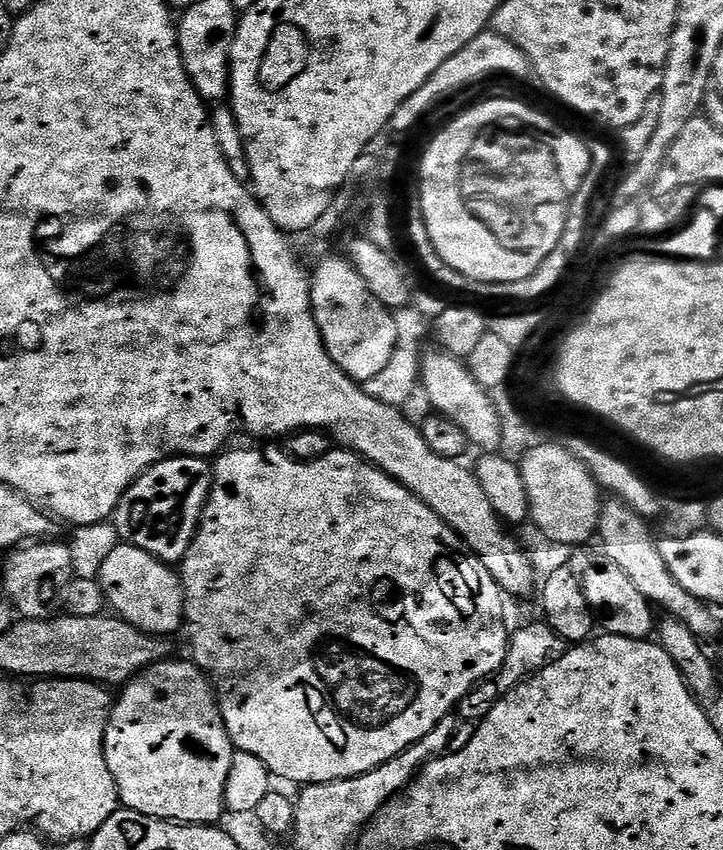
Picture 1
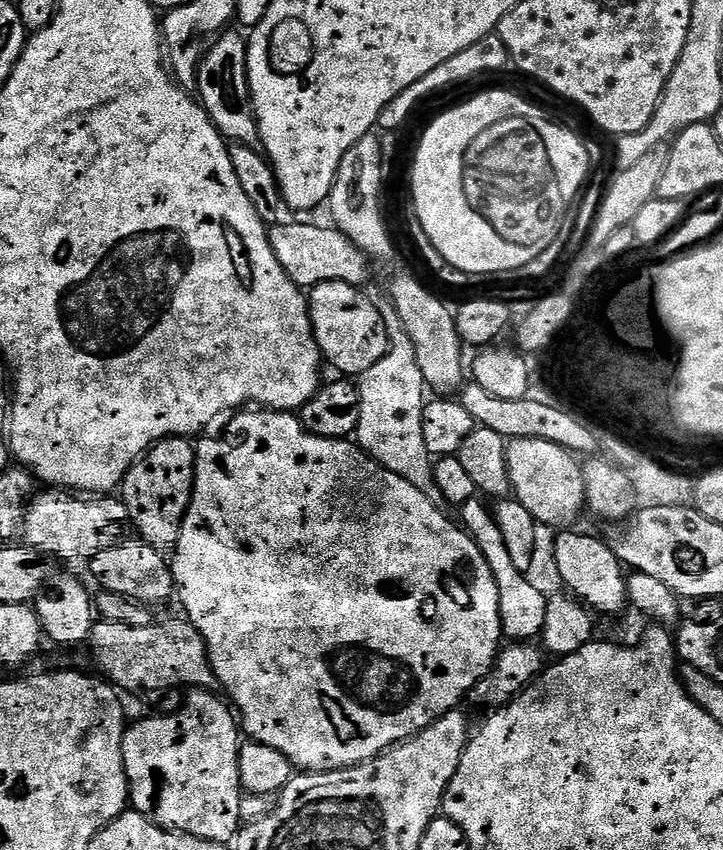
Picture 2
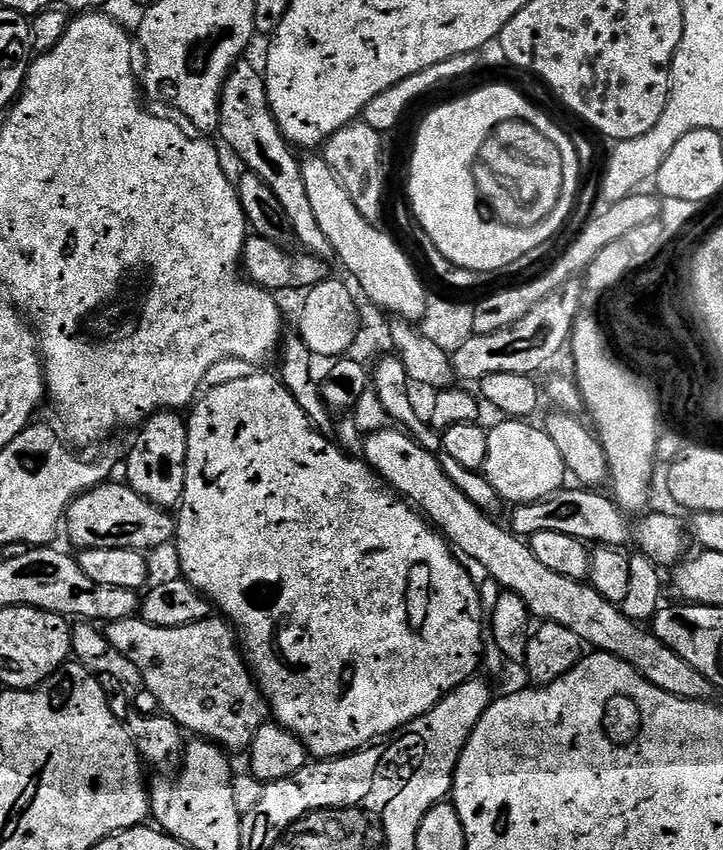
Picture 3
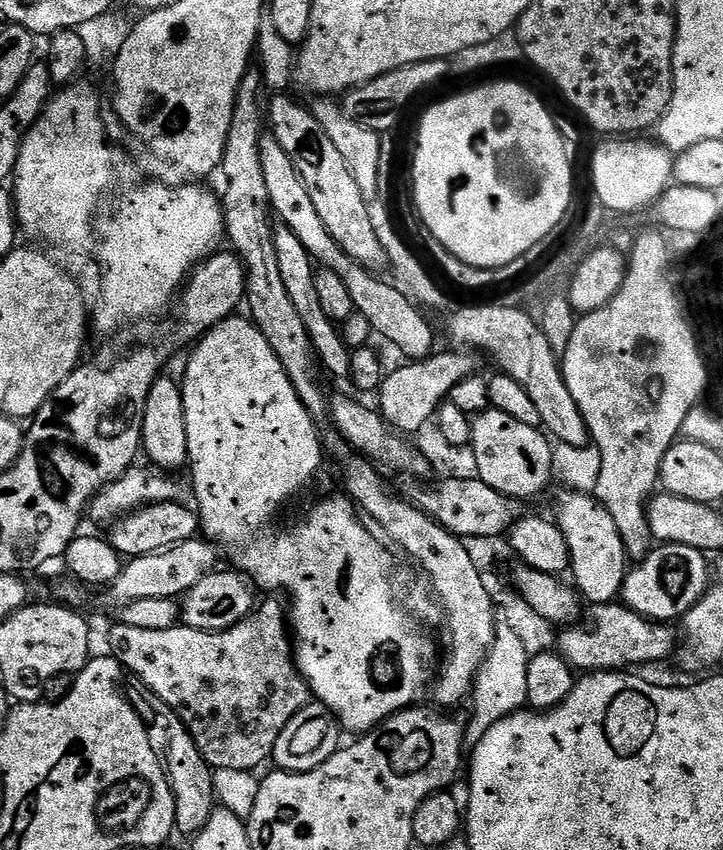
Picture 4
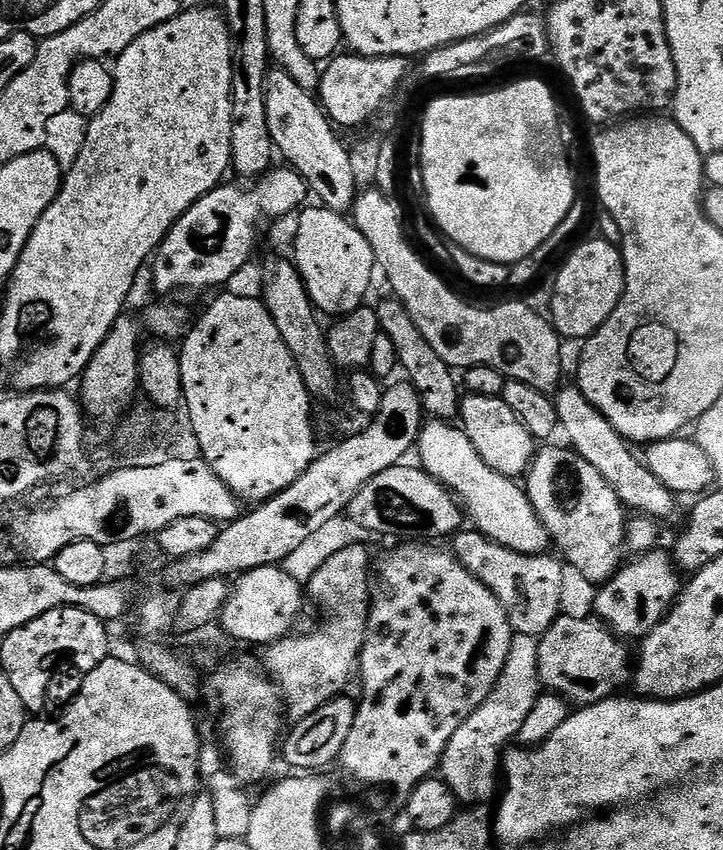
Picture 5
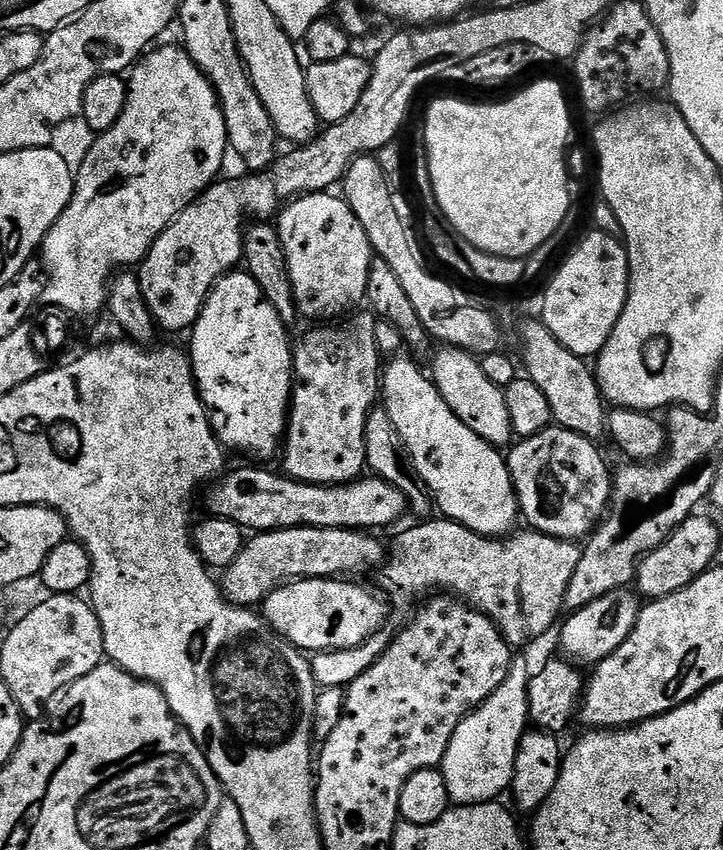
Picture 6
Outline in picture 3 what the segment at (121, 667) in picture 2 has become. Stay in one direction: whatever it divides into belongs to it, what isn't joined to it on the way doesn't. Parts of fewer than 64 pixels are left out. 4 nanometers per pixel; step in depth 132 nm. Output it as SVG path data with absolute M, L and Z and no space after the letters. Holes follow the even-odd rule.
M133 618L131 620L114 620L107 625L106 635L109 643L112 647L117 648L118 651L123 652L128 656L130 662L137 667L138 674L141 675L143 680L143 687L149 692L152 691L152 696L165 708L163 710L169 717L174 719L180 727L189 732L196 738L203 738L211 743L219 744L221 748L227 750L229 753L235 754L235 752L243 753L245 750L251 748L252 739L254 734L258 734L258 730L262 730L264 724L269 723L270 720L270 701L263 692L260 691L259 683L254 679L247 659L242 651L241 645L238 643L237 633L234 631L231 624L223 618L209 618L198 622L197 624L191 624L190 626L178 626L177 628L163 628L162 626L150 626L147 622L139 618Z

